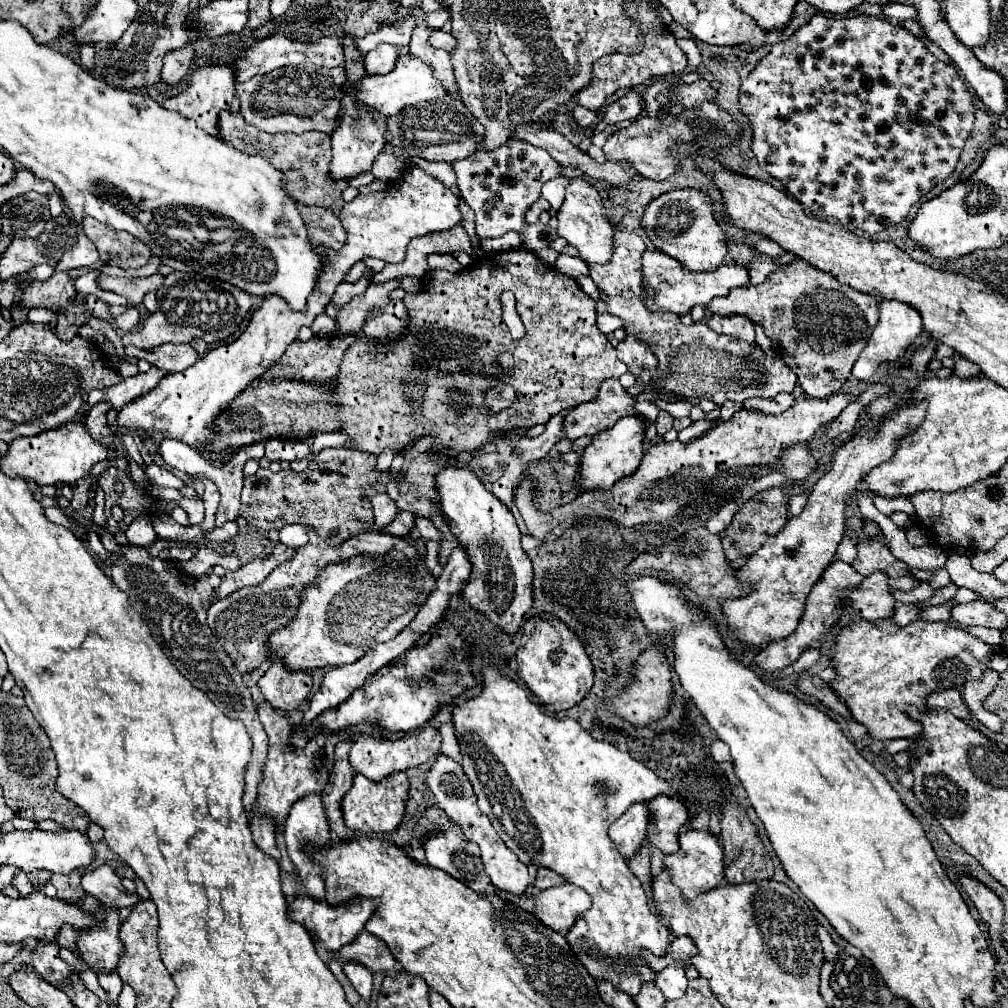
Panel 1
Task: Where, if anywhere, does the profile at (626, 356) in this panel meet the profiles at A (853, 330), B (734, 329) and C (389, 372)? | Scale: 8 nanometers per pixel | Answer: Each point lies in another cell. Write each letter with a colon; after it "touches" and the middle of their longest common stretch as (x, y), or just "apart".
A: apart
B: apart
C: touches (620, 359)

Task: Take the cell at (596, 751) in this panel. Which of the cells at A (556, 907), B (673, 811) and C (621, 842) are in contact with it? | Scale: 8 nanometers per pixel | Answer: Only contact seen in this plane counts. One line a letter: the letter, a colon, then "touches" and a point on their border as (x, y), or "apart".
A: touches (589, 897)
B: touches (661, 794)
C: touches (615, 821)

